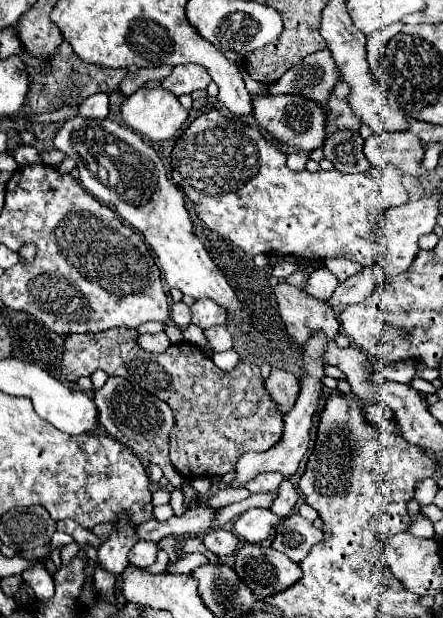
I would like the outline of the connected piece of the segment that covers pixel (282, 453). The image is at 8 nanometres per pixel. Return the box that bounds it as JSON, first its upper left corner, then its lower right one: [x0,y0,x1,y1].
[229,334,325,488]

